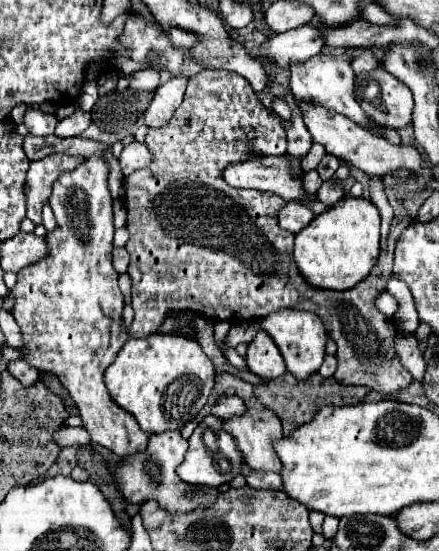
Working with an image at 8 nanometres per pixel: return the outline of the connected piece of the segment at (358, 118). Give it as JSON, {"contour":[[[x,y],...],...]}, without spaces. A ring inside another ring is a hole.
{"contour":[[[322,52],[316,54],[314,58],[292,66],[290,72],[290,88],[294,92],[294,98],[298,102],[318,102],[320,106],[326,106],[328,110],[334,110],[338,114],[344,114],[346,118],[350,118],[354,124],[362,126],[368,132],[374,132],[378,136],[384,136],[390,144],[400,144],[400,136],[396,130],[390,128],[382,128],[376,122],[372,122],[372,118],[358,106],[358,100],[354,96],[354,72],[350,68],[350,60],[344,58],[344,54],[334,54],[334,52]]]}

